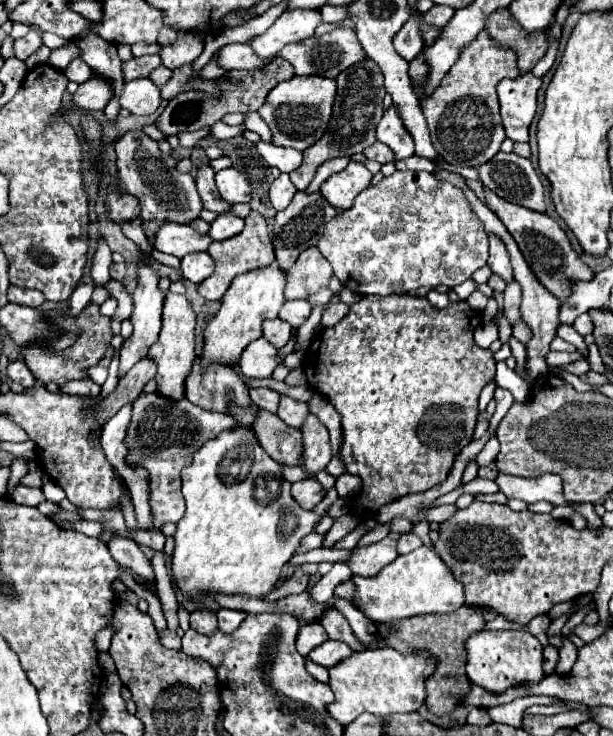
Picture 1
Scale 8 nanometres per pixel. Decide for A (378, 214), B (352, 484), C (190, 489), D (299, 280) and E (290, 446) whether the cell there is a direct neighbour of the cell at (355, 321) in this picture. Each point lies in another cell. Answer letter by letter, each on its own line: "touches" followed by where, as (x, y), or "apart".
A: touches (389, 294)
B: touches (361, 481)
C: touches (350, 505)
D: apart
E: apart

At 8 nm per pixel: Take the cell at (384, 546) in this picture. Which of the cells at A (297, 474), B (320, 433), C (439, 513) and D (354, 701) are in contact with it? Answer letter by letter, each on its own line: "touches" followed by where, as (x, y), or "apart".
A: apart
B: apart
C: apart
D: apart

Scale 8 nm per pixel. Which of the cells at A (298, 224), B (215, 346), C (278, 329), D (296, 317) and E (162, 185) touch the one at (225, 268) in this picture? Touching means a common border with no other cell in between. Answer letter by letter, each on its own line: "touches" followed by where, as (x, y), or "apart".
A: touches (272, 247)
B: touches (243, 273)
C: apart
D: apart
E: apart

